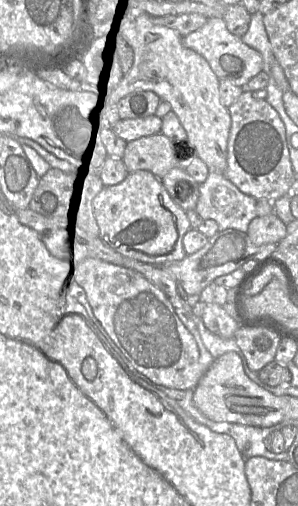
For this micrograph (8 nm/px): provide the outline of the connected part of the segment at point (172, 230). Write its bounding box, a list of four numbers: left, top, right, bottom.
[97,171,191,266]

